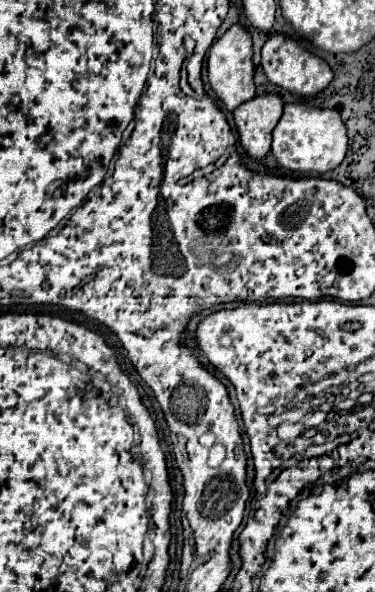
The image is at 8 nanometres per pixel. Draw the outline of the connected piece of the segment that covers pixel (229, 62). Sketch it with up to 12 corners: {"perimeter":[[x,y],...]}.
{"perimeter":[[232,25],[208,51],[214,93],[234,111],[256,95],[252,37]]}

